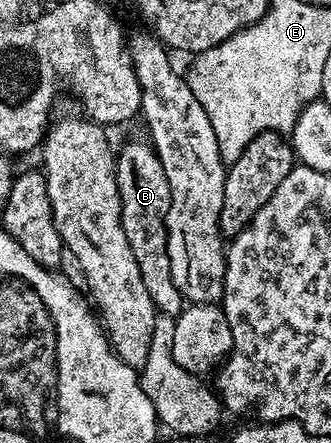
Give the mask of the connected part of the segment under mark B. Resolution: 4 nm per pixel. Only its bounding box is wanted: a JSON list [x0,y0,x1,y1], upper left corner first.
[116,140,186,317]

